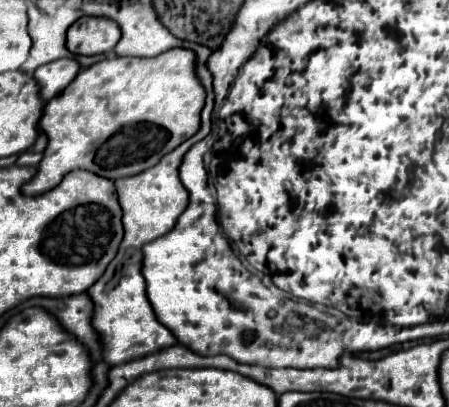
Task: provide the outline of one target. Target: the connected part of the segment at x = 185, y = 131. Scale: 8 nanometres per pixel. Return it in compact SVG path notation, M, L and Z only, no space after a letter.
M171 48L153 58L105 58L89 68L83 68L77 78L55 98L45 104L41 128L49 142L39 162L37 174L23 186L23 194L37 196L55 188L71 170L83 168L109 180L135 176L155 166L165 154L175 150L199 130L199 114L205 102L205 88L195 72L197 56L187 48Z

